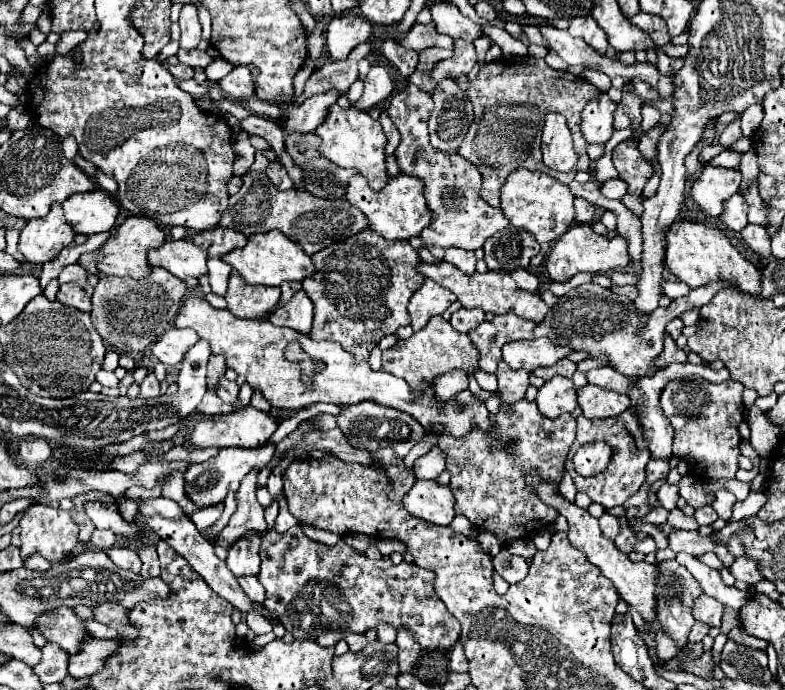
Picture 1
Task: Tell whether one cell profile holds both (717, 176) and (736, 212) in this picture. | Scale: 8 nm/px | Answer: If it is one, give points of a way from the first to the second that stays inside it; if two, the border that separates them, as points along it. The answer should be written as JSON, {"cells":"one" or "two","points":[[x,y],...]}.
{"cells":"two","points":[[719,218],[723,211],[723,202],[726,199],[732,197],[732,195],[735,195],[739,192]]}

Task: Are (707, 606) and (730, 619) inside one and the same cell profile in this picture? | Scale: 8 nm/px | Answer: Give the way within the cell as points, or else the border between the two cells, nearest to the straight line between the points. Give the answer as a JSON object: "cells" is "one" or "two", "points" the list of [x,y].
{"cells":"two","points":[[720,628],[725,606]]}

